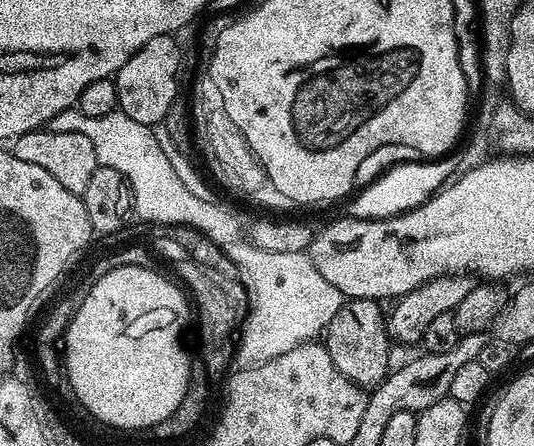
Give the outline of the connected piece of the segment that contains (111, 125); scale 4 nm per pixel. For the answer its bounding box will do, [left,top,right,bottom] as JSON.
[45,109,234,243]

